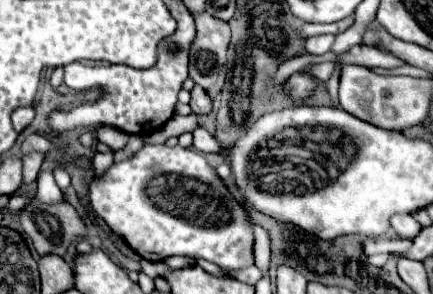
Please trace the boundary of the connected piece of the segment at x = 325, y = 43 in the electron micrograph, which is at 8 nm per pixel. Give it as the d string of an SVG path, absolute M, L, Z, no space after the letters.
M316 35L304 41L304 49L310 55L324 55L330 51L332 43L334 43L334 35Z

